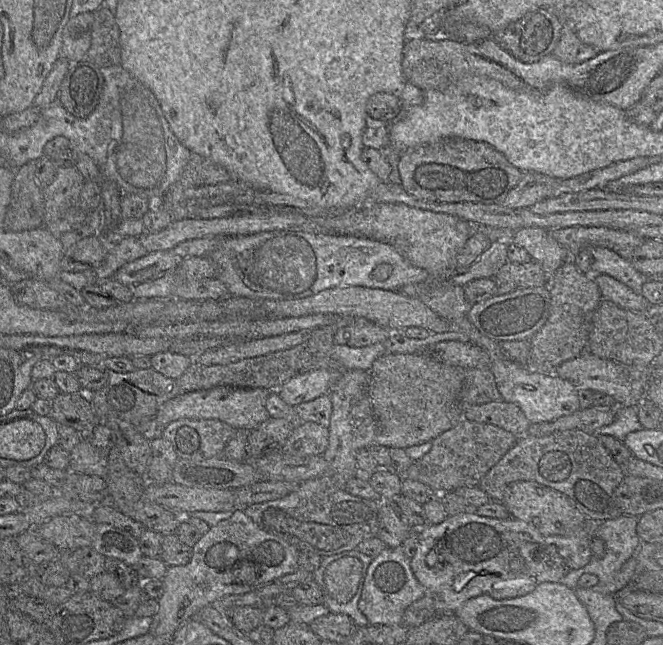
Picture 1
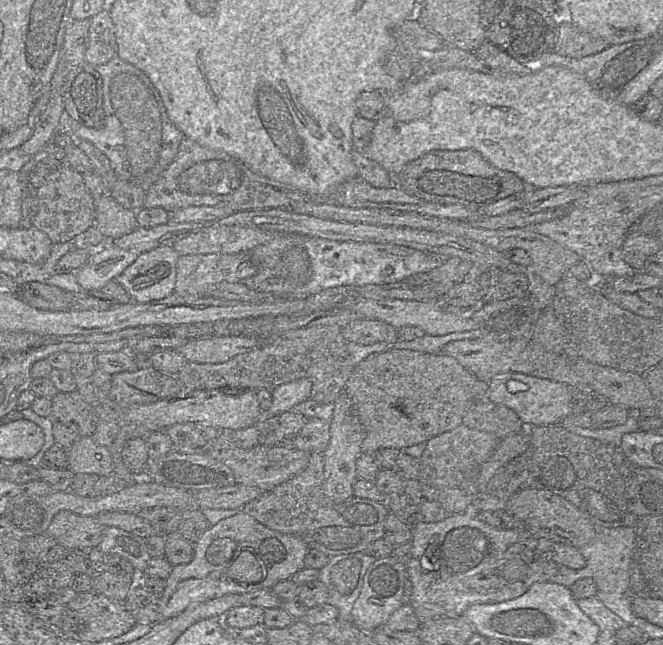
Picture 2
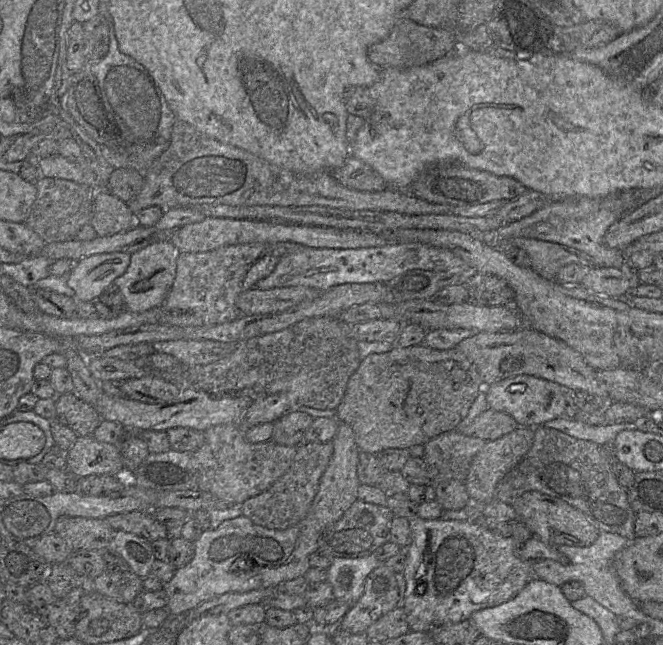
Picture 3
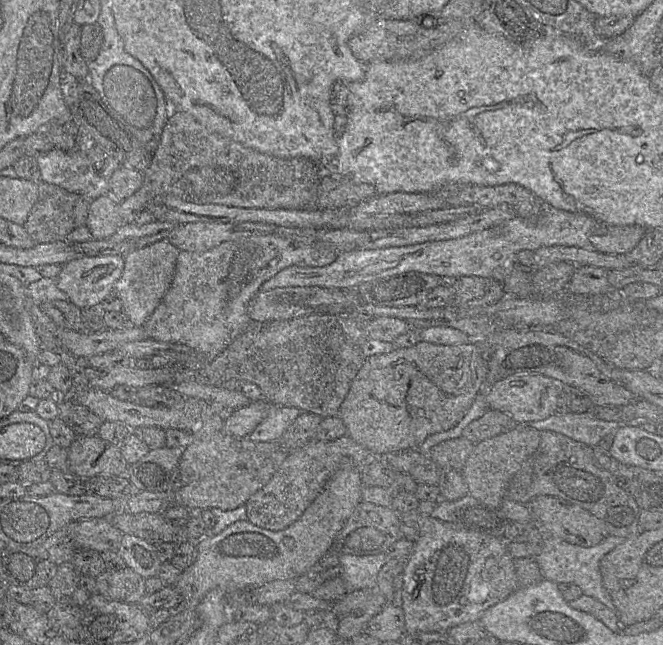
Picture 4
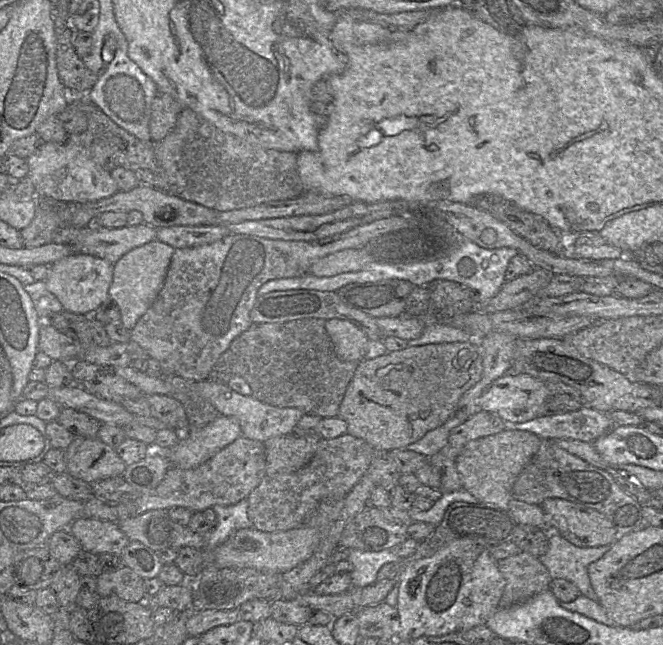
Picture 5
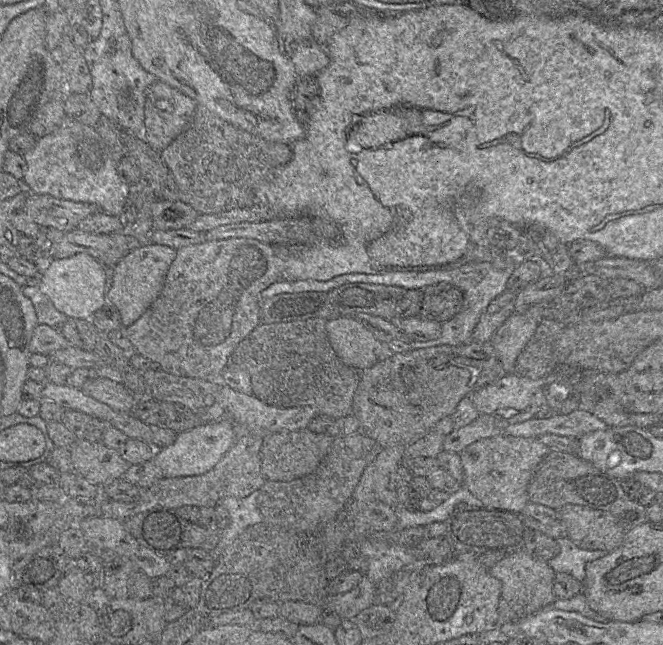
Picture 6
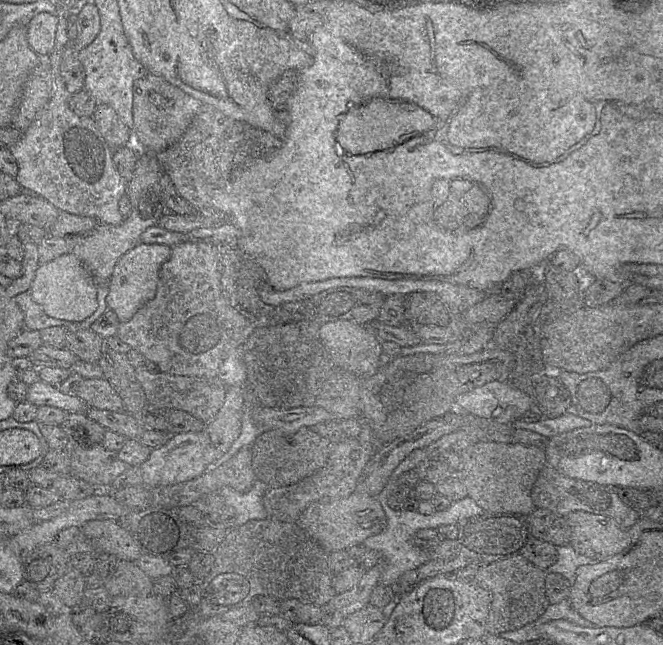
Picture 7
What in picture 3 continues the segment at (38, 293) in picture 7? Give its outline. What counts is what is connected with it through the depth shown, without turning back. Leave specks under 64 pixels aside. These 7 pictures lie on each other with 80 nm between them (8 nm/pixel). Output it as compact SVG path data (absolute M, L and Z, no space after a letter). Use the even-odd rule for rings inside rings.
M124 252L84 257L74 263L67 275L67 284L75 291L77 300L97 300L117 277L126 272L130 261L131 254Z

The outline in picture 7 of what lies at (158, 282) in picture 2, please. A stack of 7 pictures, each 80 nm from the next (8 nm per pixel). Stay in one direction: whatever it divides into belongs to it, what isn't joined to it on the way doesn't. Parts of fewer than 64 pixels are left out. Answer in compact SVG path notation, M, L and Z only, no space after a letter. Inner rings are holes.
M139 243L120 257L109 279L109 291L106 297L108 308L116 313L119 322L129 321L145 303L154 298L159 271L170 256L171 247L168 245Z

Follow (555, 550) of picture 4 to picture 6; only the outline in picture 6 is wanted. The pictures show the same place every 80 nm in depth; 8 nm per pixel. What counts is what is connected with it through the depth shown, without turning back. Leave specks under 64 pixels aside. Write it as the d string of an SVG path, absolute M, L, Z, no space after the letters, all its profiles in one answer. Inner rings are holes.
M568 537L556 539L559 553L548 561L555 573L566 573L583 584L586 564L604 557L608 552L603 550L586 550L576 546Z

